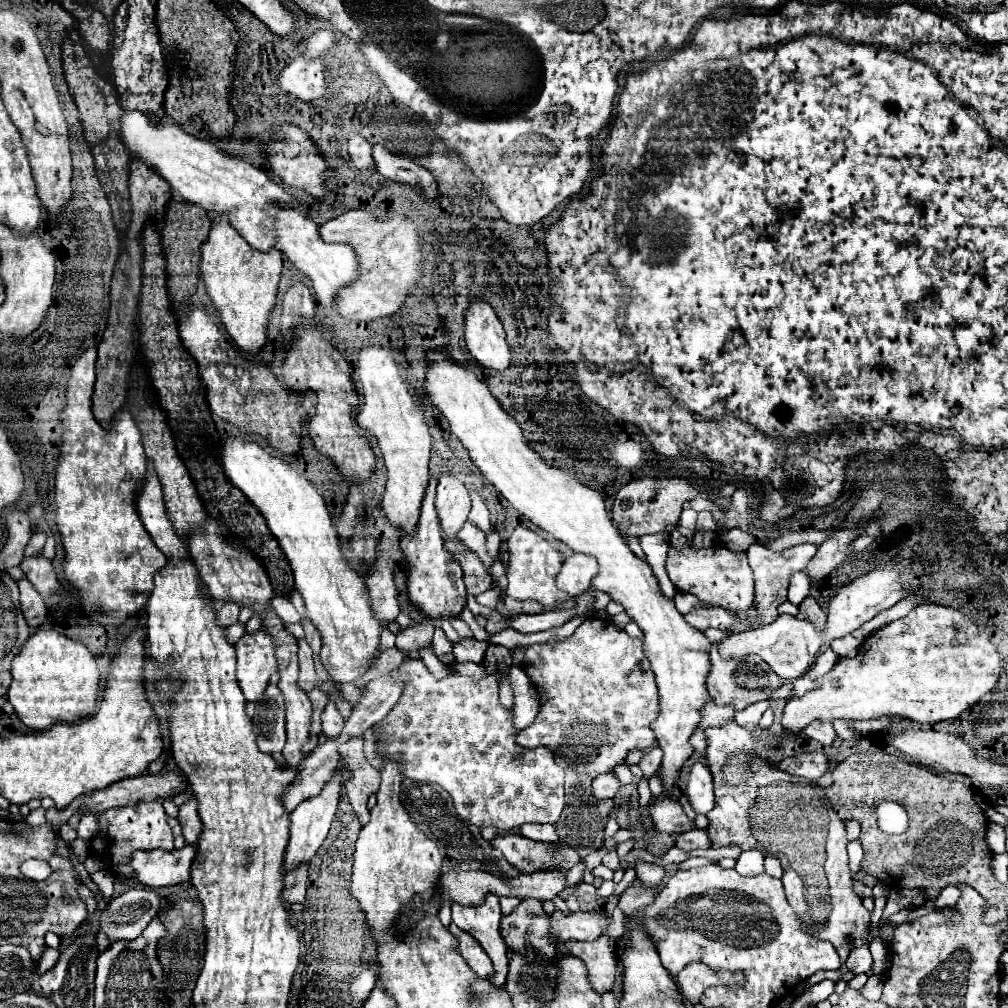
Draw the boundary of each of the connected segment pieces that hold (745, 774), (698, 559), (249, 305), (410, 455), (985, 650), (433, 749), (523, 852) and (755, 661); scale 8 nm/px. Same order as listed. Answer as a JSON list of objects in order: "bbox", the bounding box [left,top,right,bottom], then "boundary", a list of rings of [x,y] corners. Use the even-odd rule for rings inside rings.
[{"bbox":[706,728,870,964],"boundary":[[[706,728],[710,738],[708,746],[708,766],[714,776],[714,790],[716,790],[716,806],[706,814],[710,820],[708,832],[712,838],[714,848],[738,844],[742,850],[760,850],[762,854],[784,854],[788,860],[780,860],[784,868],[782,884],[786,888],[786,896],[790,906],[798,912],[798,918],[812,928],[818,938],[830,940],[834,948],[838,948],[838,956],[842,964],[848,960],[852,950],[852,940],[868,938],[870,932],[870,912],[862,906],[860,896],[852,890],[852,872],[848,868],[848,854],[846,854],[846,828],[844,822],[838,818],[834,808],[825,797],[824,790],[816,784],[804,782],[796,776],[780,772],[766,760],[760,758],[744,758],[744,754],[736,752],[736,728],[730,728],[728,734],[724,728]]]},{"bbox":[666,546,754,612],"boundary":[[[690,546],[682,550],[670,548],[668,560],[666,560],[666,572],[672,584],[680,592],[694,594],[702,602],[722,606],[730,612],[748,610],[752,606],[754,582],[752,582],[752,570],[748,566],[746,554],[734,554],[722,546],[710,546],[710,548],[700,548],[700,550],[692,550]]]},{"bbox":[200,216,282,354],"boundary":[[[220,216],[220,222],[212,226],[208,240],[202,244],[200,256],[200,276],[224,330],[238,350],[258,354],[268,342],[266,330],[276,304],[282,254],[278,250],[254,250],[234,228],[230,228],[228,218]]]},{"bbox":[356,346,430,536],"boundary":[[[390,346],[362,348],[358,360],[358,376],[364,388],[362,390],[364,406],[356,408],[356,422],[368,434],[370,440],[376,440],[388,470],[382,510],[396,530],[402,530],[406,536],[414,536],[418,526],[422,496],[426,494],[426,484],[430,482],[428,424],[424,422],[422,408],[414,402],[406,382],[400,376],[400,366],[394,362]]]},{"bbox":[780,604,1002,740],"boundary":[[[918,604],[904,618],[898,618],[868,636],[856,656],[840,658],[840,662],[824,676],[820,688],[786,702],[780,722],[786,732],[784,740],[794,740],[814,720],[870,720],[880,716],[900,716],[920,724],[954,720],[972,704],[980,702],[982,696],[998,684],[1000,674],[1002,660],[992,640],[980,632],[980,628],[966,614],[950,606]]]},{"bbox":[378,660,564,832],"boundary":[[[410,660],[410,662],[404,662],[398,668],[398,682],[400,680],[404,682],[404,692],[402,692],[398,704],[390,710],[390,714],[382,722],[378,722],[378,732],[380,732],[380,736],[378,736],[378,754],[382,754],[388,760],[400,762],[402,764],[402,774],[406,778],[410,778],[410,780],[424,782],[424,784],[428,784],[428,782],[440,784],[450,794],[450,798],[454,802],[454,810],[458,812],[458,816],[462,816],[464,820],[472,822],[478,828],[492,826],[492,828],[498,828],[502,832],[510,832],[510,830],[518,830],[522,824],[528,824],[528,822],[556,824],[560,820],[560,814],[564,810],[564,770],[556,766],[554,752],[550,748],[526,750],[526,748],[522,748],[522,746],[516,744],[514,732],[512,732],[512,710],[502,708],[500,702],[498,702],[498,680],[496,680],[496,676],[486,676],[482,680],[474,680],[474,678],[450,672],[444,680],[436,680],[422,662]]]},{"bbox":[490,834,580,872],"boundary":[[[522,834],[498,836],[490,842],[498,848],[506,860],[520,872],[540,872],[542,868],[566,868],[580,864],[580,856],[574,848],[564,844],[546,844],[524,838]]]},{"bbox":[708,646,784,712],"boundary":[[[712,646],[710,660],[712,660],[712,670],[708,676],[708,692],[718,706],[734,706],[740,712],[754,702],[770,700],[770,694],[784,684],[774,672],[770,672],[770,666],[762,662],[758,656],[746,660],[722,660],[716,646]]]}]

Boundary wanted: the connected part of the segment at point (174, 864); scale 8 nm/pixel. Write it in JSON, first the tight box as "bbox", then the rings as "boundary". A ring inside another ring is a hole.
{"bbox":[130,846,194,888],"boundary":[[[194,846],[180,850],[148,850],[134,852],[130,866],[136,872],[136,880],[150,888],[174,886],[190,880],[190,866],[194,860]]]}

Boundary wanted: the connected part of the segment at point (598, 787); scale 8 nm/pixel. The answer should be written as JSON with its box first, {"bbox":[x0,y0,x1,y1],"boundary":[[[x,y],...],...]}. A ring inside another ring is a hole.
{"bbox":[592,774,620,800],"boundary":[[[600,774],[594,782],[592,782],[592,794],[596,796],[596,798],[600,798],[600,800],[604,800],[604,798],[614,798],[616,796],[616,792],[618,792],[618,788],[620,788],[620,784],[618,784],[618,778],[616,778],[616,774]]]}

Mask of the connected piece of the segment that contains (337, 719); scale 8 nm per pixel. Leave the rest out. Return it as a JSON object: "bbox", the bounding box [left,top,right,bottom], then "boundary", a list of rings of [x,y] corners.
{"bbox":[322,704,344,738],"boundary":[[[328,704],[322,712],[322,734],[326,738],[336,738],[336,736],[340,736],[342,726],[344,726],[344,718],[340,716],[340,712],[336,710],[334,704]]]}

